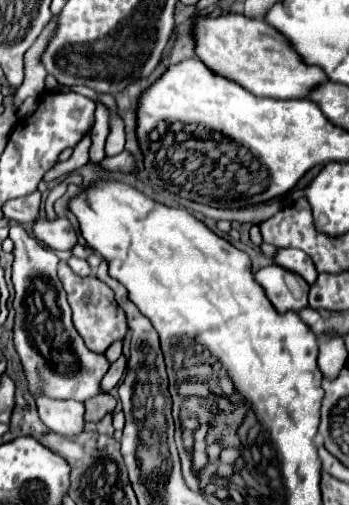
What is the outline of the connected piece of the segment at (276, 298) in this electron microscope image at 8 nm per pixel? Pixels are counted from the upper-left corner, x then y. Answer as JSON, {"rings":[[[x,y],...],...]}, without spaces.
{"rings":[[[266,266],[256,272],[258,284],[264,288],[268,300],[278,312],[298,312],[308,304],[308,282],[282,266]]]}

